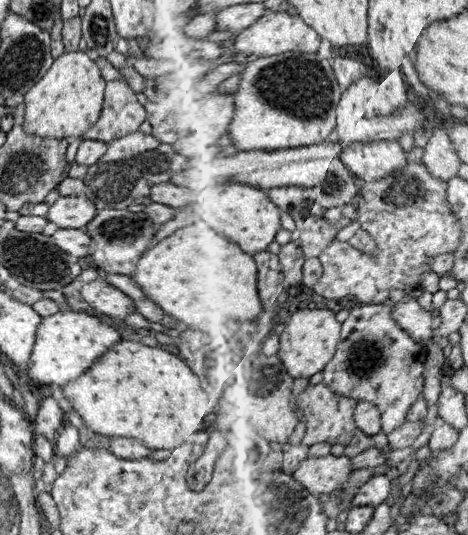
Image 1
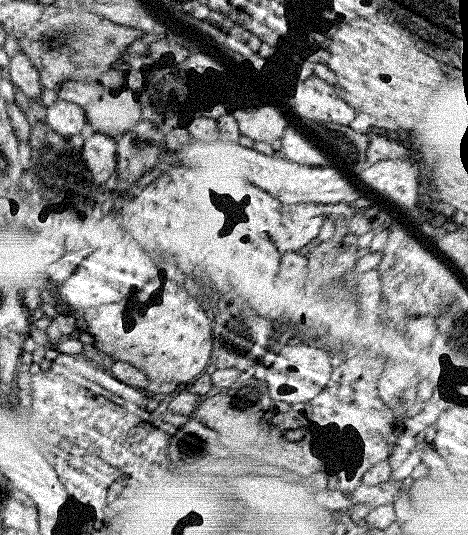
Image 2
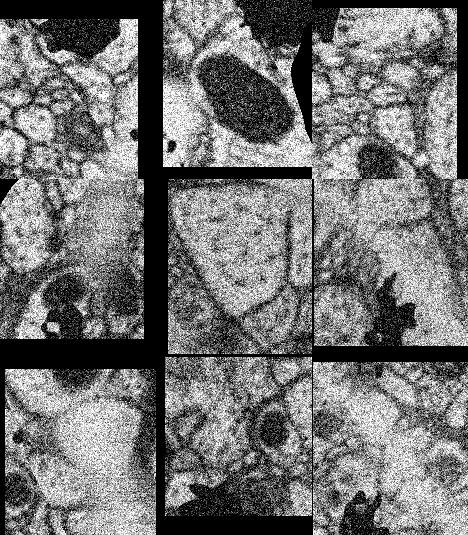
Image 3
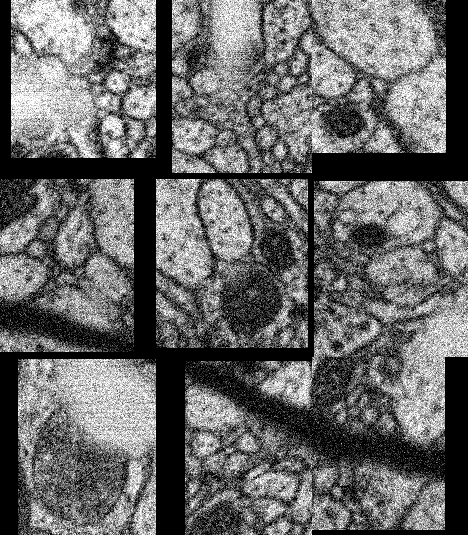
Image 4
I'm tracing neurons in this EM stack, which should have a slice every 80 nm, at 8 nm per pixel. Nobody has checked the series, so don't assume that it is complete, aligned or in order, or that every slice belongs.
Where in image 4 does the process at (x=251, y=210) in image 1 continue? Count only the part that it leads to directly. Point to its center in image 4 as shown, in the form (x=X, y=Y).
(x=228, y=227)

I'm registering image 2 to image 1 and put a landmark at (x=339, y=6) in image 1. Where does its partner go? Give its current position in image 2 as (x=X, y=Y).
(x=394, y=98)

